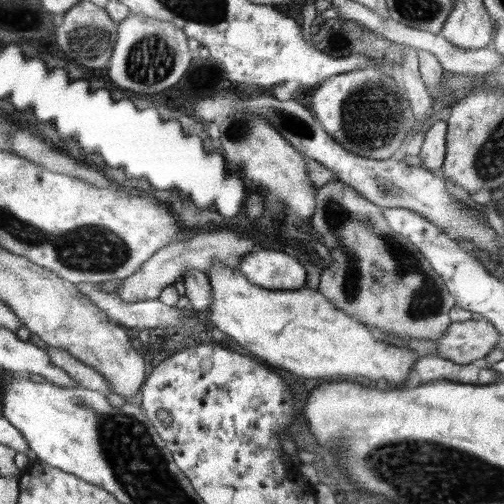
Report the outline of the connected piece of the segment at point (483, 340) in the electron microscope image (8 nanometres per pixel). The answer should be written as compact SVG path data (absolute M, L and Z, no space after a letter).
M483 317L462 322L451 322L443 336L435 341L437 355L445 360L466 365L478 363L495 349L499 333Z

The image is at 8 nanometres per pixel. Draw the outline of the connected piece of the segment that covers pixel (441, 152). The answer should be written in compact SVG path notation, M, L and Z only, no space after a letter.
M438 120L426 132L420 160L422 168L437 174L441 172L441 166L445 159L447 121Z

